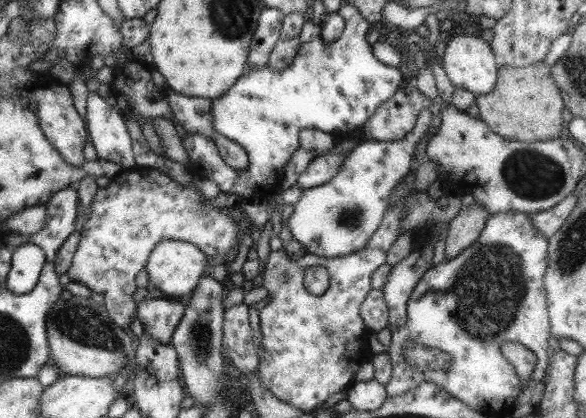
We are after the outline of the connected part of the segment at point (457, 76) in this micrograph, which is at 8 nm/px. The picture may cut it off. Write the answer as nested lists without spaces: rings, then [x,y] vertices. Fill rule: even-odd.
[[[468,33],[449,34],[445,44],[444,55],[439,61],[453,86],[467,90],[473,95],[488,94],[494,88],[499,66],[489,42]]]

